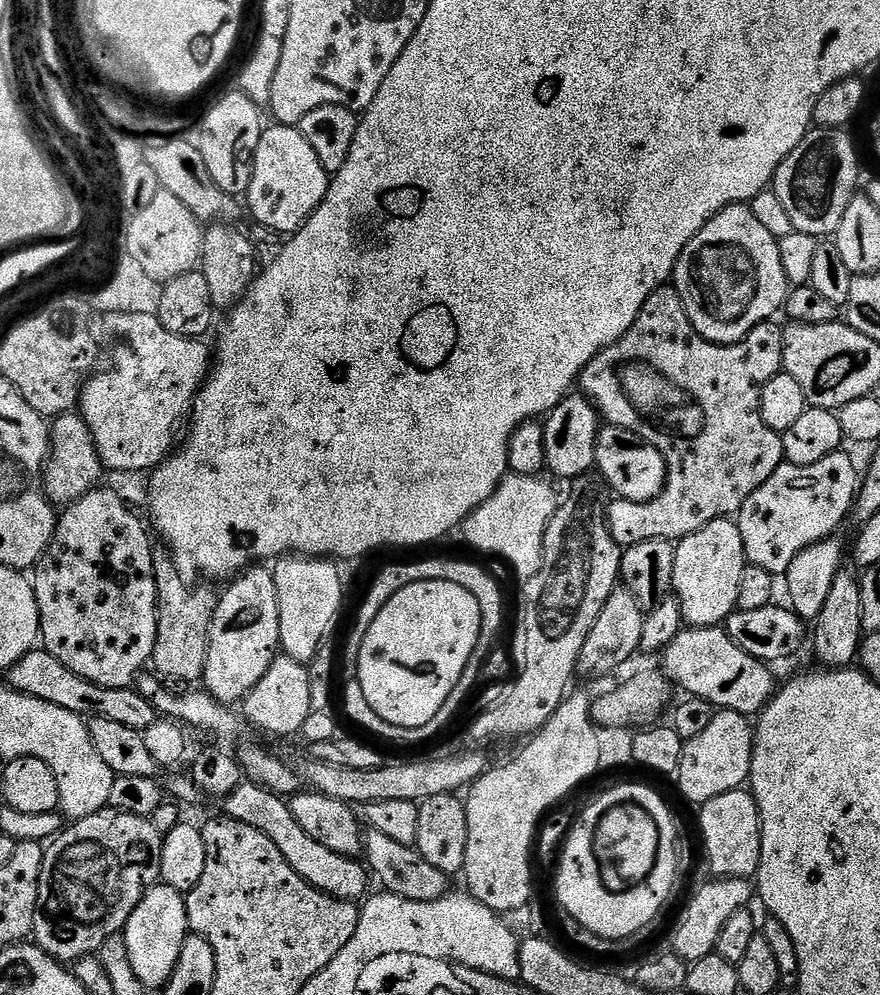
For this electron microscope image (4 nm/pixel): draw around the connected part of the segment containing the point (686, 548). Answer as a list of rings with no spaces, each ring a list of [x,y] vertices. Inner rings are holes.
[[[725,518],[702,526],[694,534],[676,544],[674,574],[672,575],[672,592],[680,604],[684,622],[690,628],[715,628],[727,621],[731,612],[737,611],[738,586],[742,583],[742,570],[746,566],[740,525],[735,519]]]

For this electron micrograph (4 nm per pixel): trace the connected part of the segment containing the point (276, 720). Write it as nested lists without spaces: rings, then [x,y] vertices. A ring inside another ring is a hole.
[[[283,654],[266,670],[266,674],[250,690],[250,694],[242,701],[242,716],[260,732],[268,736],[299,737],[306,723],[306,718],[312,714],[310,700],[310,672],[309,665],[299,664],[294,658]],[[248,719],[248,720],[247,720]]]

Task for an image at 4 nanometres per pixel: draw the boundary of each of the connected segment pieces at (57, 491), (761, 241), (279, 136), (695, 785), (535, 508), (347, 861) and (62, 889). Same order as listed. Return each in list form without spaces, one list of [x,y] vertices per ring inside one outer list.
[[[70,411],[55,417],[50,424],[48,462],[42,473],[44,493],[50,503],[54,506],[73,504],[101,483],[100,472],[102,473],[100,455],[83,415]]]
[[[747,203],[731,204],[713,220],[706,222],[706,226],[702,226],[702,230],[678,258],[674,287],[686,306],[686,314],[694,330],[715,344],[736,344],[745,340],[758,325],[769,323],[775,317],[772,315],[783,309],[790,291],[786,270],[782,270],[780,241],[774,238],[774,234],[770,234],[770,230],[761,226],[758,218],[754,218]]]
[[[273,123],[260,133],[258,150],[254,154],[254,174],[246,193],[246,208],[264,228],[272,232],[291,234],[303,226],[310,214],[326,198],[330,174],[318,162],[310,142],[302,138],[299,127]]]
[[[717,710],[703,734],[684,742],[678,773],[681,794],[693,806],[699,806],[718,798],[718,794],[743,789],[752,775],[753,735],[754,724],[749,717],[734,710]]]
[[[509,474],[498,485],[492,497],[464,519],[464,540],[480,552],[501,556],[512,563],[514,571],[525,581],[539,576],[544,561],[544,535],[557,519],[556,492],[540,476]]]
[[[241,782],[232,795],[223,797],[222,804],[223,815],[227,819],[246,822],[246,826],[262,830],[262,834],[266,834],[266,838],[270,838],[270,842],[282,850],[282,858],[290,862],[294,874],[298,874],[311,888],[317,888],[327,896],[353,902],[363,901],[369,895],[370,873],[367,867],[359,859],[334,854],[334,850],[322,846],[322,842],[314,842],[314,838],[310,838],[310,834],[298,826],[298,818],[294,818],[291,803],[285,797],[257,784]]]
[[[105,810],[95,812],[90,818],[69,823],[45,847],[42,862],[42,878],[38,886],[38,906],[34,914],[34,930],[31,939],[46,954],[68,966],[84,956],[94,956],[111,935],[123,933],[130,914],[142,902],[149,888],[160,880],[162,866],[162,833],[147,816],[135,816],[129,812]]]

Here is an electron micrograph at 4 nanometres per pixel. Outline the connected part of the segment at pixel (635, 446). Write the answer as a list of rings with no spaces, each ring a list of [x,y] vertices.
[[[611,426],[601,427],[596,439],[595,467],[598,472],[600,468],[605,482],[616,491],[615,495],[619,499],[639,504],[650,502],[654,498],[658,498],[658,494],[662,494],[668,473],[668,467],[662,454],[658,454],[658,450],[654,446],[650,446],[650,442],[638,438],[638,434],[634,434],[630,430]]]

